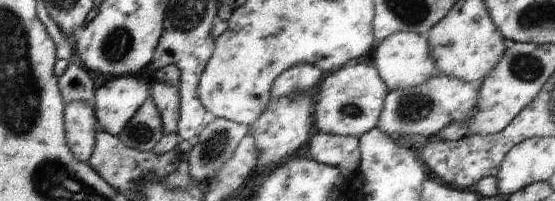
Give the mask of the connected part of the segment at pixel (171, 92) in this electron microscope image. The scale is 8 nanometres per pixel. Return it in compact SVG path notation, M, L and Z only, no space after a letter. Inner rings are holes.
M155 81L151 87L151 98L155 106L161 112L161 124L163 124L163 136L175 134L178 129L180 117L180 98L178 88L165 86Z

